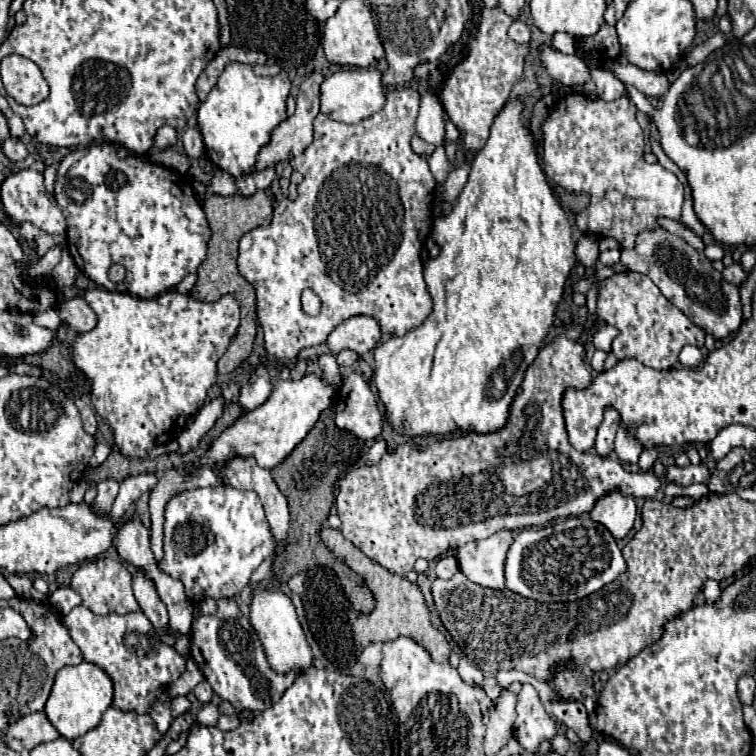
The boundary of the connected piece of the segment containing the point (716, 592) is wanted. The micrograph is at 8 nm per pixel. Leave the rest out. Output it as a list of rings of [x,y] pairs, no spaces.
[[[707,579],[705,585],[703,585],[703,593],[705,593],[709,603],[715,603],[719,599],[719,595],[721,595],[721,587],[719,587],[719,583],[715,579]]]

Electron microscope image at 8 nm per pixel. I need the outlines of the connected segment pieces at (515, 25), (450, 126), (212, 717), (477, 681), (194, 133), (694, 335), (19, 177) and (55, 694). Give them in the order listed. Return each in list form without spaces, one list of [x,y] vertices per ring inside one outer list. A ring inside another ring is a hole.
[[[513,21],[511,27],[509,27],[509,37],[515,41],[515,43],[527,43],[529,37],[531,37],[531,31],[529,27],[523,23],[523,21]]]
[[[443,113],[443,119],[445,119],[445,139],[443,139],[443,145],[447,145],[449,141],[459,141],[461,137],[461,131],[457,129],[457,125],[451,121],[451,117],[447,113]]]
[[[207,703],[207,705],[197,713],[197,723],[199,723],[199,725],[211,727],[211,725],[217,723],[217,719],[219,719],[219,711],[217,711],[217,707],[215,707],[213,703]]]
[[[465,656],[459,662],[459,675],[461,675],[461,679],[465,681],[465,683],[469,683],[469,685],[475,685],[475,687],[481,687],[483,685],[483,673],[477,669],[477,667],[473,667]]]
[[[195,125],[185,129],[185,133],[181,137],[181,143],[183,143],[183,153],[187,157],[199,157],[203,153],[203,139],[201,139],[201,133]]]
[[[617,273],[599,283],[597,315],[609,325],[615,325],[621,335],[611,343],[611,353],[621,359],[637,359],[651,369],[671,369],[677,363],[679,351],[685,345],[703,347],[705,333],[693,325],[677,307],[673,307],[657,285],[639,273]]]
[[[23,169],[19,173],[9,175],[1,185],[1,203],[3,203],[3,211],[7,213],[7,217],[15,225],[21,225],[21,223],[29,221],[49,235],[65,235],[65,231],[67,231],[65,217],[63,217],[61,209],[57,207],[57,203],[49,201],[47,193],[45,193],[45,187],[43,187],[43,175],[39,171]]]
[[[83,661],[73,667],[63,667],[57,673],[51,695],[45,703],[45,715],[65,739],[73,741],[91,731],[93,727],[97,727],[101,715],[111,705],[111,701],[113,701],[113,681],[109,679],[109,675],[105,675],[105,671],[101,671],[97,665]]]

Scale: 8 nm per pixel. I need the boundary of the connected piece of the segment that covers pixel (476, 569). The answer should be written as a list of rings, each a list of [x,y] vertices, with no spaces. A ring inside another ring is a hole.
[[[497,531],[495,535],[483,541],[471,541],[463,545],[461,549],[457,549],[461,571],[473,583],[491,589],[505,589],[503,563],[511,543],[513,543],[511,531]]]

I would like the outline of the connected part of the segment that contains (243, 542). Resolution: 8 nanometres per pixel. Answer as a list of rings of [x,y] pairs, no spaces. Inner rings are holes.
[[[225,485],[205,487],[179,493],[165,507],[165,557],[161,561],[161,571],[183,583],[189,603],[199,603],[207,597],[237,597],[249,583],[251,573],[263,563],[263,559],[275,553],[275,547],[277,541],[271,535],[269,523],[265,519],[265,509],[255,491],[237,491]]]

